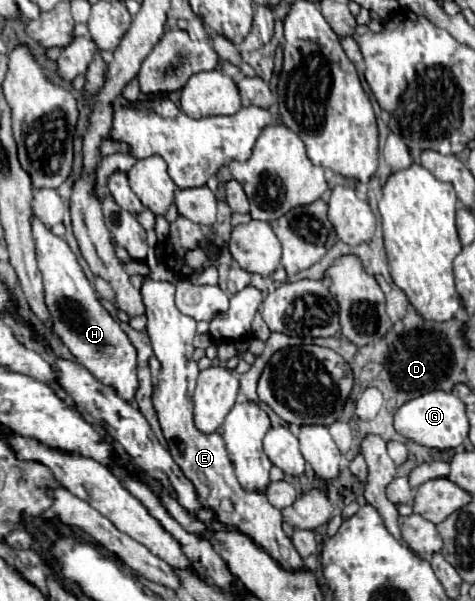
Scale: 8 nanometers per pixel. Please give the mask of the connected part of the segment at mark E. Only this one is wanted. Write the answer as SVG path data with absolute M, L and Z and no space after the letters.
M141 261L125 263L125 271L129 275L141 275L141 297L147 309L147 333L151 337L151 345L155 357L161 361L161 375L157 381L157 389L153 393L153 405L159 415L159 423L163 435L169 445L169 453L175 463L181 467L185 477L195 485L201 503L217 513L217 519L229 525L231 529L239 529L249 535L257 545L261 545L279 565L285 569L301 569L303 559L293 547L291 539L285 537L281 529L281 513L269 505L267 497L257 491L243 491L237 483L233 465L229 461L225 443L221 433L201 433L193 425L193 389L199 375L197 363L191 359L193 355L193 337L197 321L193 317L183 315L175 305L175 285L167 281L153 281L149 277L149 267Z

